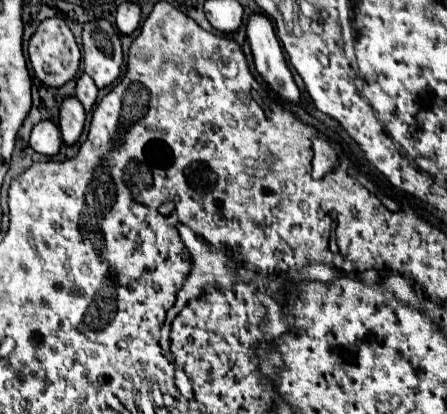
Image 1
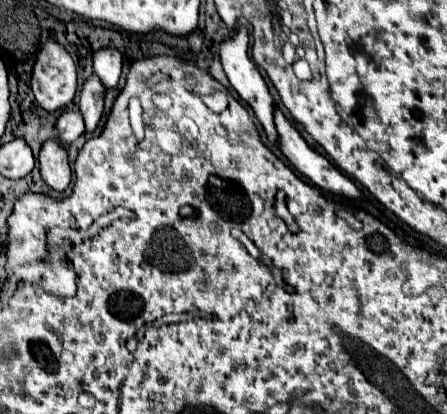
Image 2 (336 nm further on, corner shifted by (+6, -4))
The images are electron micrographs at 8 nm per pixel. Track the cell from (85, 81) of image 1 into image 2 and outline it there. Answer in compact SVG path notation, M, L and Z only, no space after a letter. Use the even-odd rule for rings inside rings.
M62 112L56 120L56 130L62 144L72 144L80 134L84 134L84 120L80 112Z

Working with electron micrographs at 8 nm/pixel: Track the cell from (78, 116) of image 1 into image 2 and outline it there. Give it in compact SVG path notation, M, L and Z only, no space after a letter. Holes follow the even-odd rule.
M48 140L42 144L42 150L38 154L38 164L42 180L48 184L48 188L56 192L64 192L68 188L70 184L68 154L56 140Z

